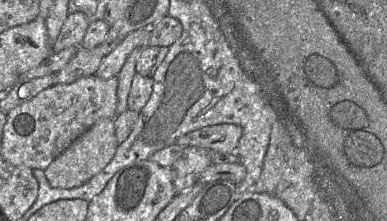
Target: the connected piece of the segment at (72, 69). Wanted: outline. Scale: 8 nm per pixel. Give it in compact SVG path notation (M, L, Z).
M100 45L93 49L78 47L75 56L54 74L54 84L70 84L83 77L95 75L103 58Z

